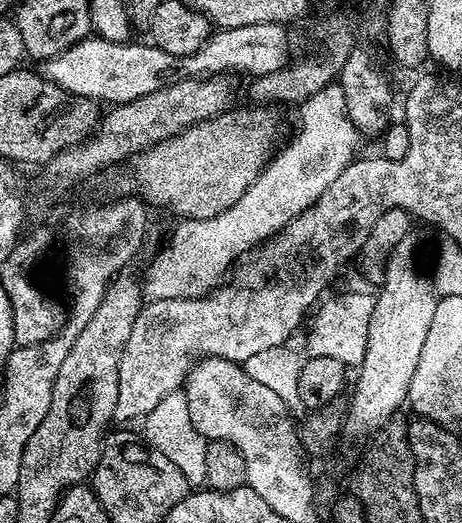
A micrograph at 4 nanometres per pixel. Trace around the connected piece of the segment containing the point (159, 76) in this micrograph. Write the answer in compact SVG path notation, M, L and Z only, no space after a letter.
M92 34L74 44L72 48L46 57L42 61L41 74L75 96L84 96L104 105L107 103L107 106L128 104L145 94L161 90L169 82L169 57L165 50L156 48L151 42L135 43L118 44L109 42L98 34Z

